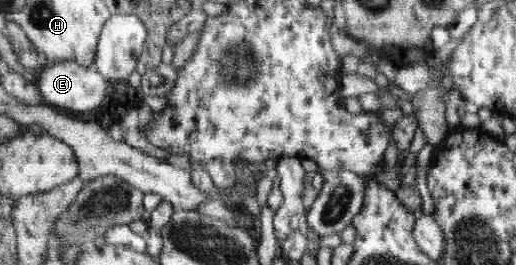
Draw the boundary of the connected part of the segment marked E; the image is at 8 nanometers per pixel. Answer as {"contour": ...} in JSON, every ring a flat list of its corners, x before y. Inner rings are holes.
{"contour":[[73,61,48,63,40,71,36,83,43,95,44,103,64,111,94,111,96,107,102,105,110,84,99,71,90,71,88,67]]}

